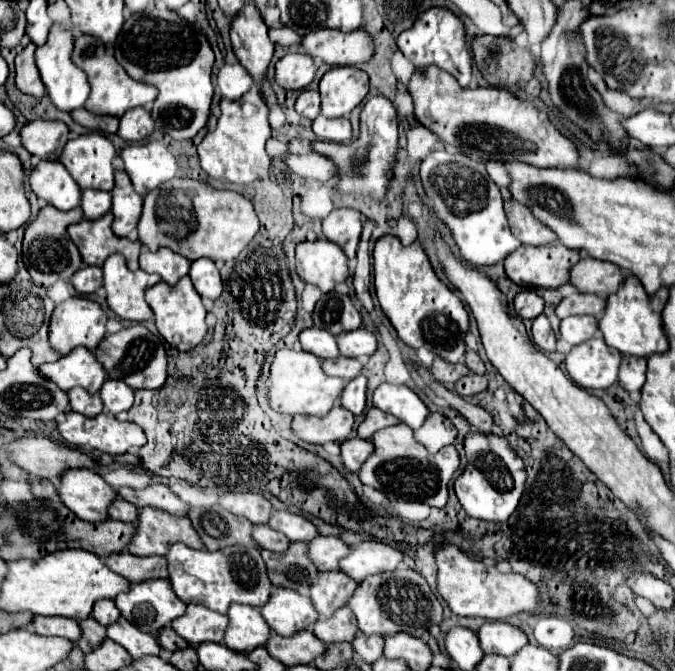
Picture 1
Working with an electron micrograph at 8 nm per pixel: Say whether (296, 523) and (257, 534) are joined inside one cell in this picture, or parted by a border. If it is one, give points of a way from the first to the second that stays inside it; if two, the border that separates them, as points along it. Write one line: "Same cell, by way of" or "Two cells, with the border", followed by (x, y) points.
Two cells, with the border (267, 524), (270, 528), (284, 534), (291, 543)

